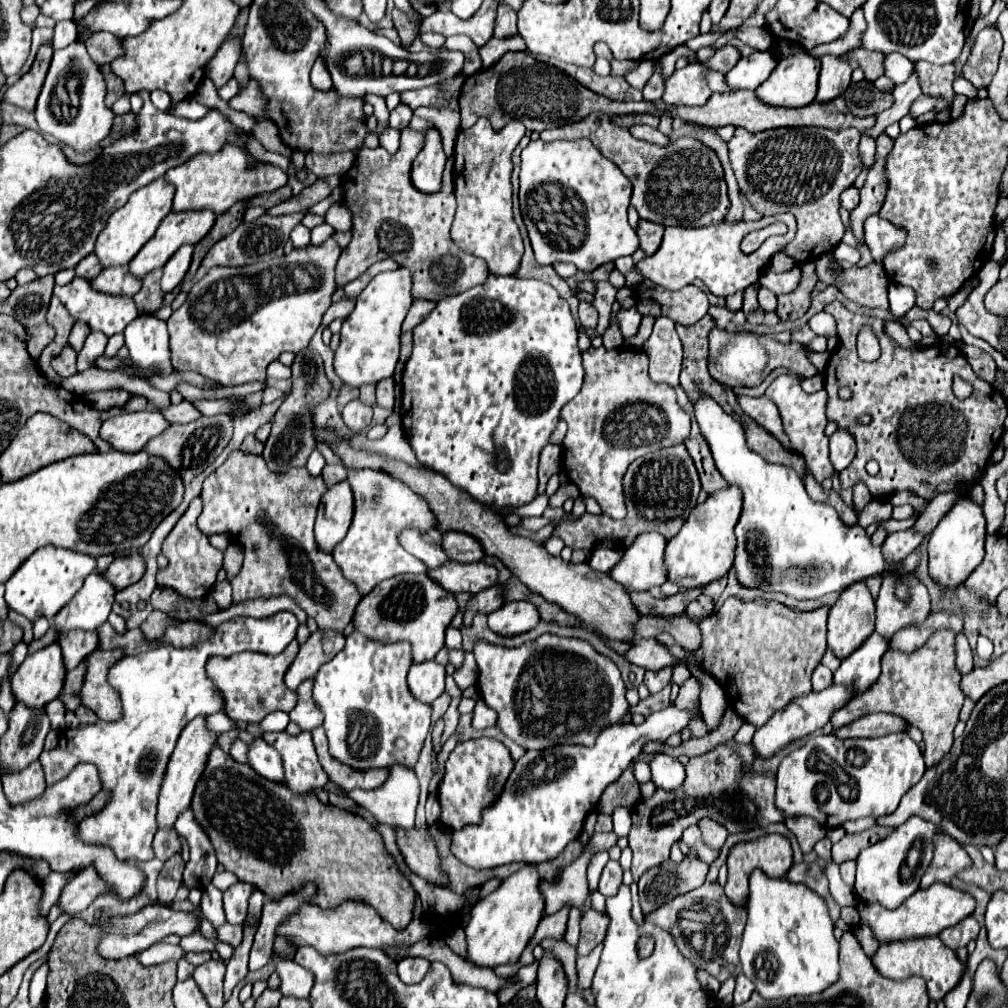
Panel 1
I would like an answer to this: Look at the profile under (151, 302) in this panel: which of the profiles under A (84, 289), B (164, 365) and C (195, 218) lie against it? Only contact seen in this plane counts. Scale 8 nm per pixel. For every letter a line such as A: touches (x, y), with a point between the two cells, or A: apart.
A: touches (135, 305)
B: touches (146, 314)
C: touches (151, 270)

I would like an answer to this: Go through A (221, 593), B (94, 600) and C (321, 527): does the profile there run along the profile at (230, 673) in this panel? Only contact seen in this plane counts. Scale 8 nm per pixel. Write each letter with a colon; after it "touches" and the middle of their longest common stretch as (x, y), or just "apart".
A: apart
B: apart
C: apart

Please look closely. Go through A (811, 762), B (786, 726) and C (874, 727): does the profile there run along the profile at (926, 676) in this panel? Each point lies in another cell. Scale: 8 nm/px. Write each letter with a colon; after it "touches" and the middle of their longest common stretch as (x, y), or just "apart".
A: touches (924, 759)
B: touches (840, 708)
C: touches (873, 713)

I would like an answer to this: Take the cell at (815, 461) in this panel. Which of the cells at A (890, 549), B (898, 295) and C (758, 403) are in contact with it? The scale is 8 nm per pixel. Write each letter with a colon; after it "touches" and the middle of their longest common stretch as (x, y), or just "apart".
A: apart
B: apart
C: touches (781, 421)

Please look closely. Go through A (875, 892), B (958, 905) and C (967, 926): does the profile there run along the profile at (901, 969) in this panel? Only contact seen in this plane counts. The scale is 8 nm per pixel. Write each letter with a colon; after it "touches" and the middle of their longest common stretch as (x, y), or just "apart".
A: apart
B: touches (909, 938)
C: touches (945, 944)

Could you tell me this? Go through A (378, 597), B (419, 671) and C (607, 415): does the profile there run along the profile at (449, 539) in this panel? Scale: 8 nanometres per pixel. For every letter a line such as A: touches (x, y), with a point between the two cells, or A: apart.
A: apart
B: apart
C: apart

